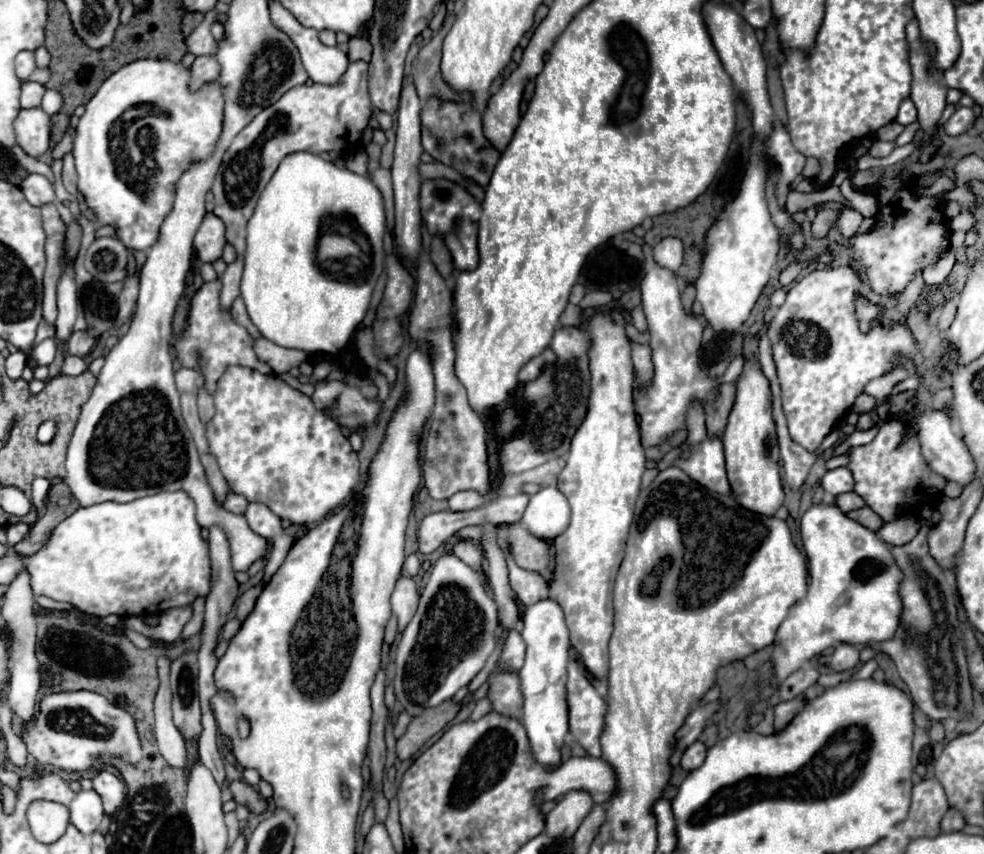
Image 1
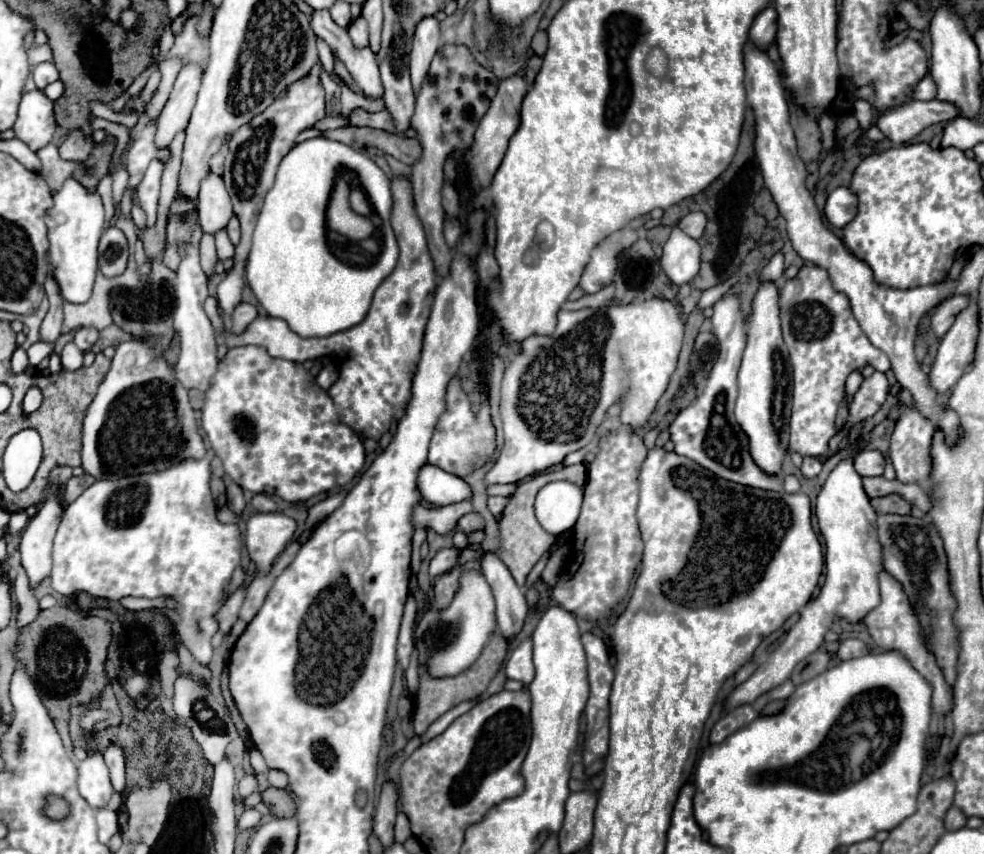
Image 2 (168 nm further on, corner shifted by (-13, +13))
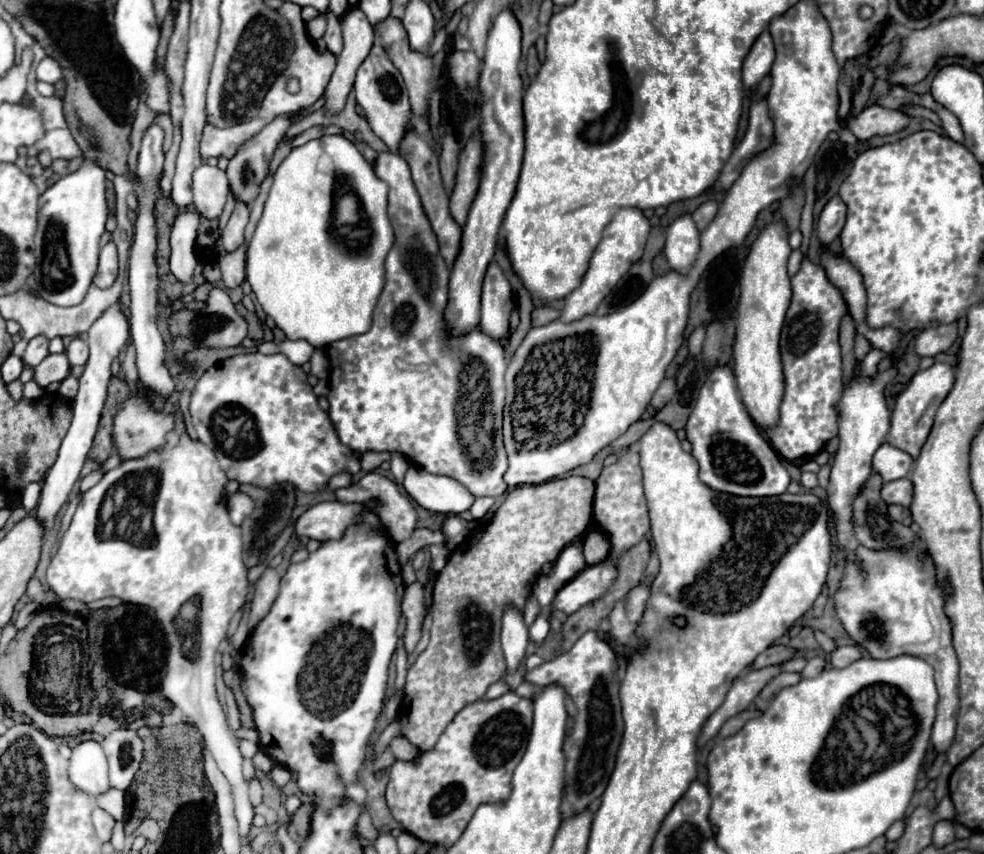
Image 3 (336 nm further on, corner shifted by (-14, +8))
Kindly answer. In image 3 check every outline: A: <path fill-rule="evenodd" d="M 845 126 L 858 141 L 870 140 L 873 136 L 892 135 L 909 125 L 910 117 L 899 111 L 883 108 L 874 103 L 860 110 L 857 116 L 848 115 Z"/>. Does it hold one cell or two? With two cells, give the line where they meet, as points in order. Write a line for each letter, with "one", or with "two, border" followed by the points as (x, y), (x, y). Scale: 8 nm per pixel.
A: one

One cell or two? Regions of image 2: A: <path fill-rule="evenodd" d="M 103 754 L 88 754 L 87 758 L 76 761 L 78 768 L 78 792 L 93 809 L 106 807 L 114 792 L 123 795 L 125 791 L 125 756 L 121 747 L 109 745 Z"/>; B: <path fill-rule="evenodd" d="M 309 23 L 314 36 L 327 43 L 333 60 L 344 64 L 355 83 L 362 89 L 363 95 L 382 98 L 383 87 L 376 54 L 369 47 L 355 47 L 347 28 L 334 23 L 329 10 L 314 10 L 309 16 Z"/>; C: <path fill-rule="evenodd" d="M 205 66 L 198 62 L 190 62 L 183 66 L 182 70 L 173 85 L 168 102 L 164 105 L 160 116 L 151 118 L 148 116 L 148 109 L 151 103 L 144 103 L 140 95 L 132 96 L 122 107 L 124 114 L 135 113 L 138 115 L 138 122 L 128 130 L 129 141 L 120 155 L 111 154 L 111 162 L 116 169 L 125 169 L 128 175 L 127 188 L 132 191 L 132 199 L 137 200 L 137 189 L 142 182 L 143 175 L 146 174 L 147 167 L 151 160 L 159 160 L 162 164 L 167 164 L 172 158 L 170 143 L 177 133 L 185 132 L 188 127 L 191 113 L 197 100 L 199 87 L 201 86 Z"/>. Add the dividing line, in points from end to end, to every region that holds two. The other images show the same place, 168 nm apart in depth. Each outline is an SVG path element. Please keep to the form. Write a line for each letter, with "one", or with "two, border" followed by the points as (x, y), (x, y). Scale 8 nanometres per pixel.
A: two, border (103, 754), (102, 758), (108, 771), (110, 784), (115, 791)
B: one
C: two, border (157, 118), (154, 143), (160, 148), (168, 146)

